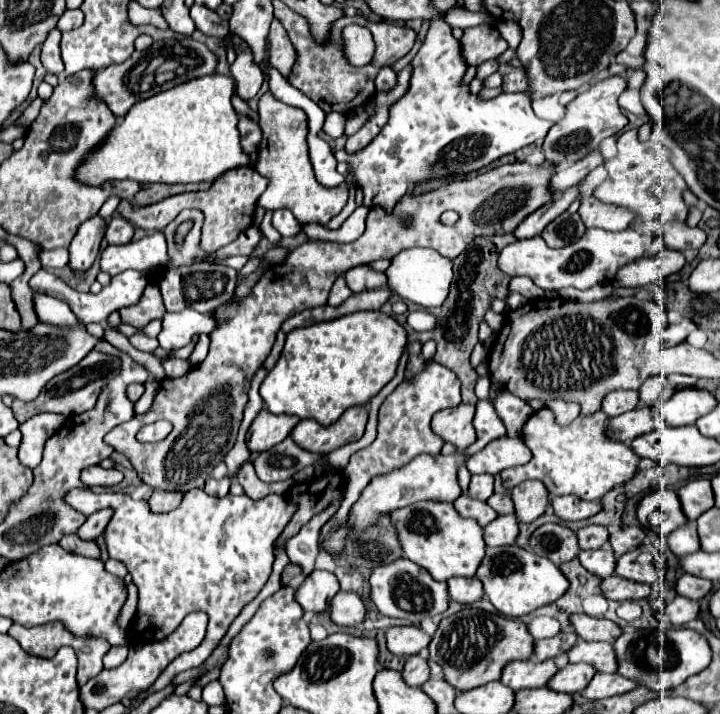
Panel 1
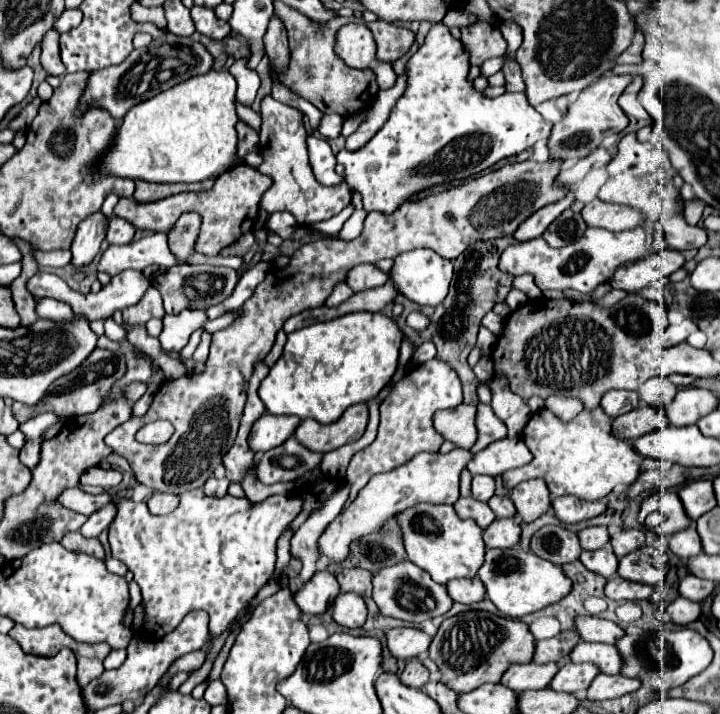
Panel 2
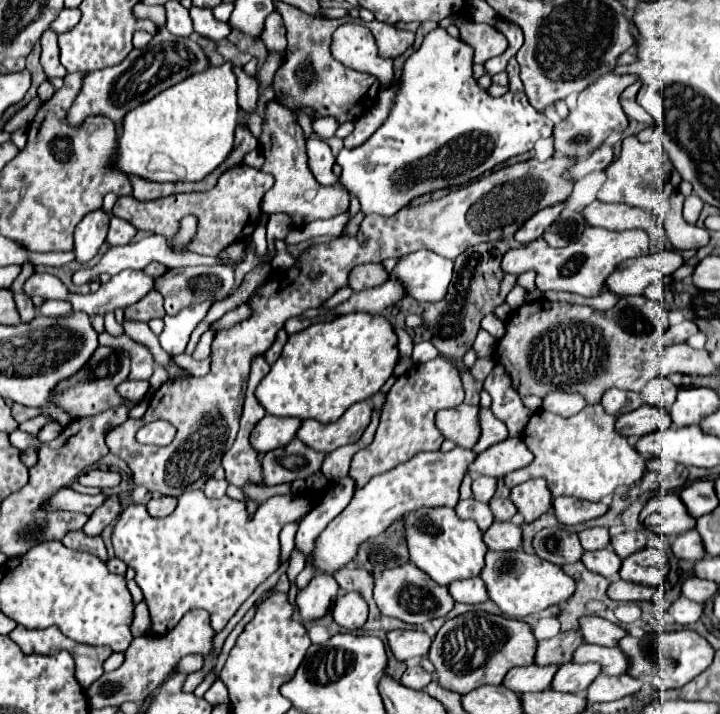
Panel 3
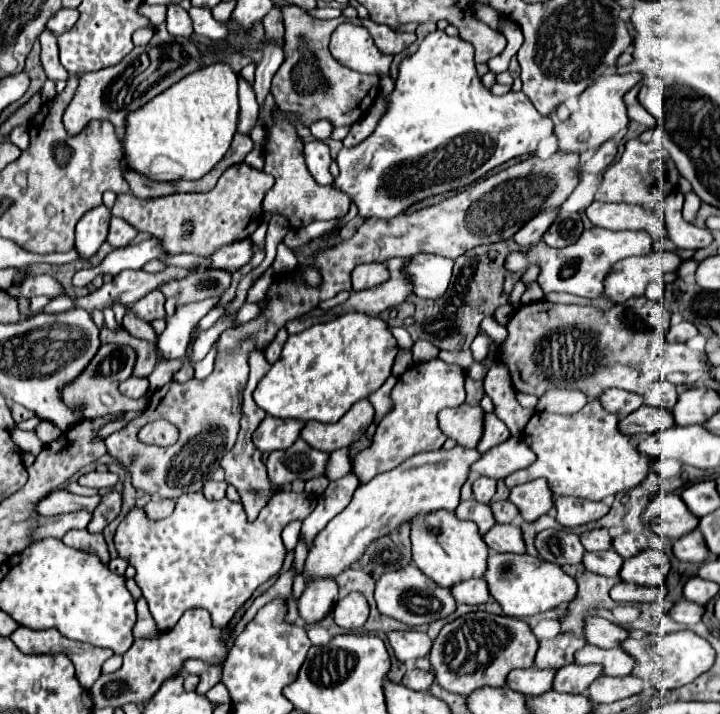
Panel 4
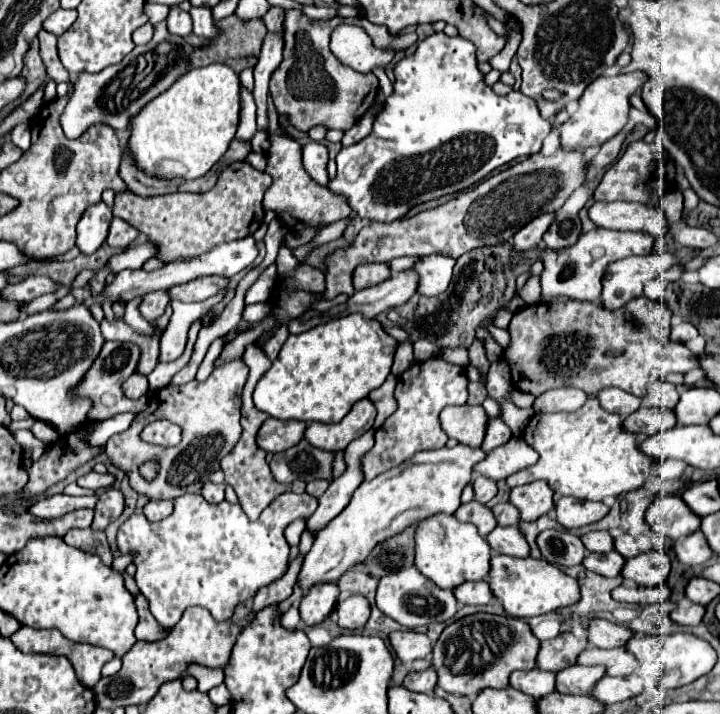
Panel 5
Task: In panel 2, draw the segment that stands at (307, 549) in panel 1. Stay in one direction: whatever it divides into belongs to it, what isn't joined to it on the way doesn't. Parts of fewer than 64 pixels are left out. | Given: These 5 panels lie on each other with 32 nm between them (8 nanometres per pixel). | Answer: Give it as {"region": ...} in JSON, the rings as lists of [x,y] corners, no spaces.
{"region":[[[342,482],[340,490],[318,510],[314,512],[292,536],[290,540],[290,556],[302,562],[300,578],[302,582],[308,580],[316,572],[316,540],[320,538],[320,532],[328,526],[330,518],[336,518],[348,498],[348,484]]]}

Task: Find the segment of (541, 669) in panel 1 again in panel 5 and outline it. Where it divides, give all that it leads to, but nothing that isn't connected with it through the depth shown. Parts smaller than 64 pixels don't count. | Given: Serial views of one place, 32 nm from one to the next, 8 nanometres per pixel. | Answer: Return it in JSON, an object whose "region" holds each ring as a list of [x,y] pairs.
{"region":[[[534,668],[532,672],[512,672],[510,686],[532,698],[542,698],[554,692],[554,680],[556,680],[556,674]]]}

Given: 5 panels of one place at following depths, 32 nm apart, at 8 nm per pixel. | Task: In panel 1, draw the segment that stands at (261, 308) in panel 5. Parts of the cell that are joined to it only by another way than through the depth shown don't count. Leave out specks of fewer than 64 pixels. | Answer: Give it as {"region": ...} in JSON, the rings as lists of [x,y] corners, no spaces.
{"region":[[[190,308],[184,312],[168,312],[162,320],[162,330],[158,334],[160,348],[164,348],[166,352],[178,350],[178,348],[190,344],[194,334],[198,334],[198,332],[210,334],[214,326],[216,326],[216,322],[210,316],[194,312]]]}

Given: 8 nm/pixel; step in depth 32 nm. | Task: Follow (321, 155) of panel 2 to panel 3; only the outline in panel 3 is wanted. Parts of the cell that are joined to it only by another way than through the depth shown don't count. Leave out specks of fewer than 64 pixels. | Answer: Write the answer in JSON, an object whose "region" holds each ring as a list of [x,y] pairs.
{"region":[[[310,138],[308,144],[306,144],[306,152],[308,152],[308,166],[314,174],[314,178],[322,186],[338,184],[338,176],[332,172],[332,166],[336,164],[336,158],[332,156],[330,146],[320,138]]]}

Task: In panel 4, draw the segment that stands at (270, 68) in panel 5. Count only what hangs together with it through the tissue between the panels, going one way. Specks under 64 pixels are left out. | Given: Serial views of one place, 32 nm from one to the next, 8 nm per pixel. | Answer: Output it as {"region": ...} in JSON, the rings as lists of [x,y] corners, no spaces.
{"region":[[[266,46],[266,48],[264,48],[264,58],[262,58],[262,62],[258,62],[256,82],[254,82],[254,90],[256,90],[258,104],[262,104],[262,100],[266,98],[266,94],[268,94],[268,90],[270,90],[272,76],[274,76],[276,70],[280,68],[282,60],[284,60],[282,48],[278,48],[278,46]]]}

